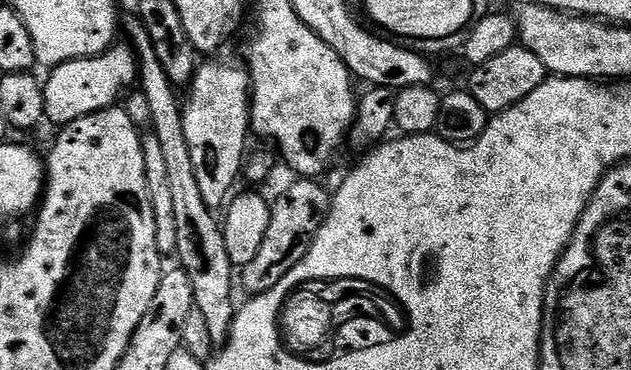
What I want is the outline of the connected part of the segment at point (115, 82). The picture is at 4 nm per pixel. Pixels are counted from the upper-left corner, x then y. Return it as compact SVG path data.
M114 44L97 57L80 57L78 61L64 61L62 65L52 66L49 81L44 82L45 86L45 116L51 122L54 121L57 127L64 127L79 119L83 115L97 113L101 109L107 109L118 104L117 96L126 92L125 85L138 80L139 66L137 54L133 52L128 44Z

